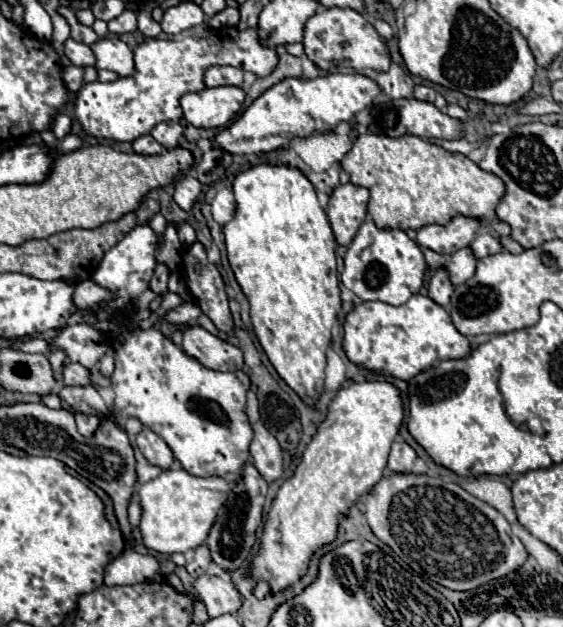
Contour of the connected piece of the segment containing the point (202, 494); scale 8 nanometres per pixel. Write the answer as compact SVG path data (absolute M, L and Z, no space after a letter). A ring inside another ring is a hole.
M182 468L164 470L154 480L142 484L138 488L138 496L142 504L140 532L144 544L150 550L162 554L174 554L174 552L186 552L190 548L198 548L208 538L208 532L218 518L218 510L226 502L234 486L236 486L234 480L198 478Z

